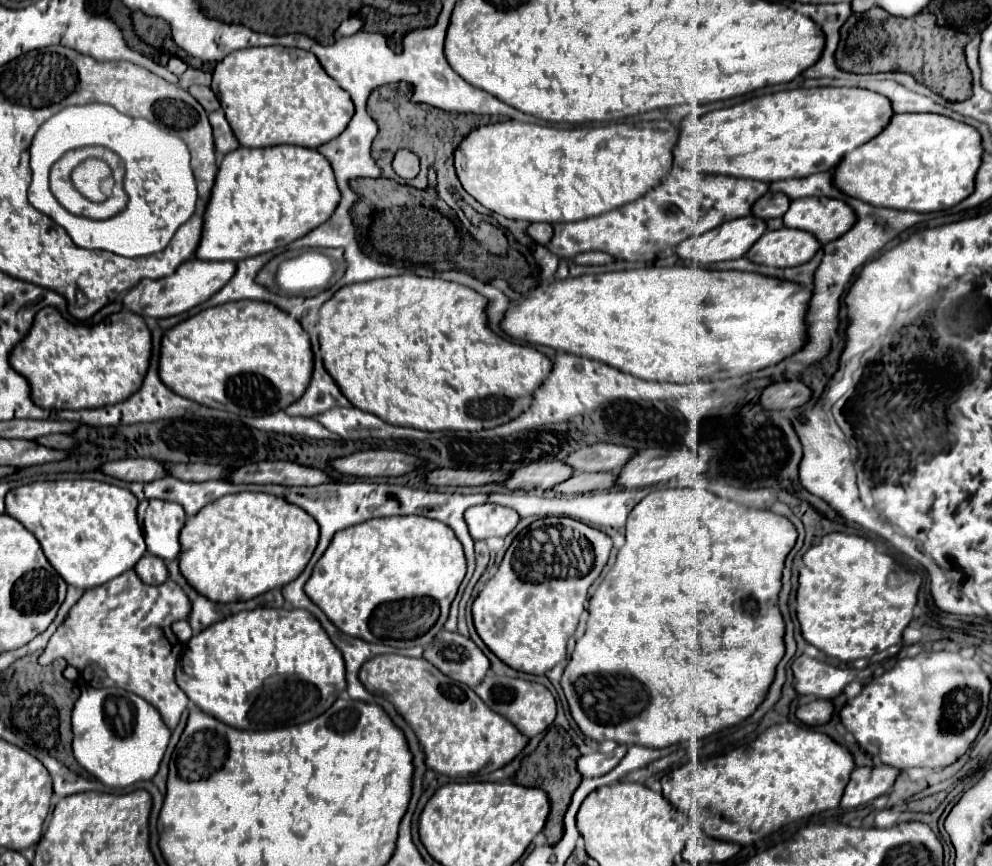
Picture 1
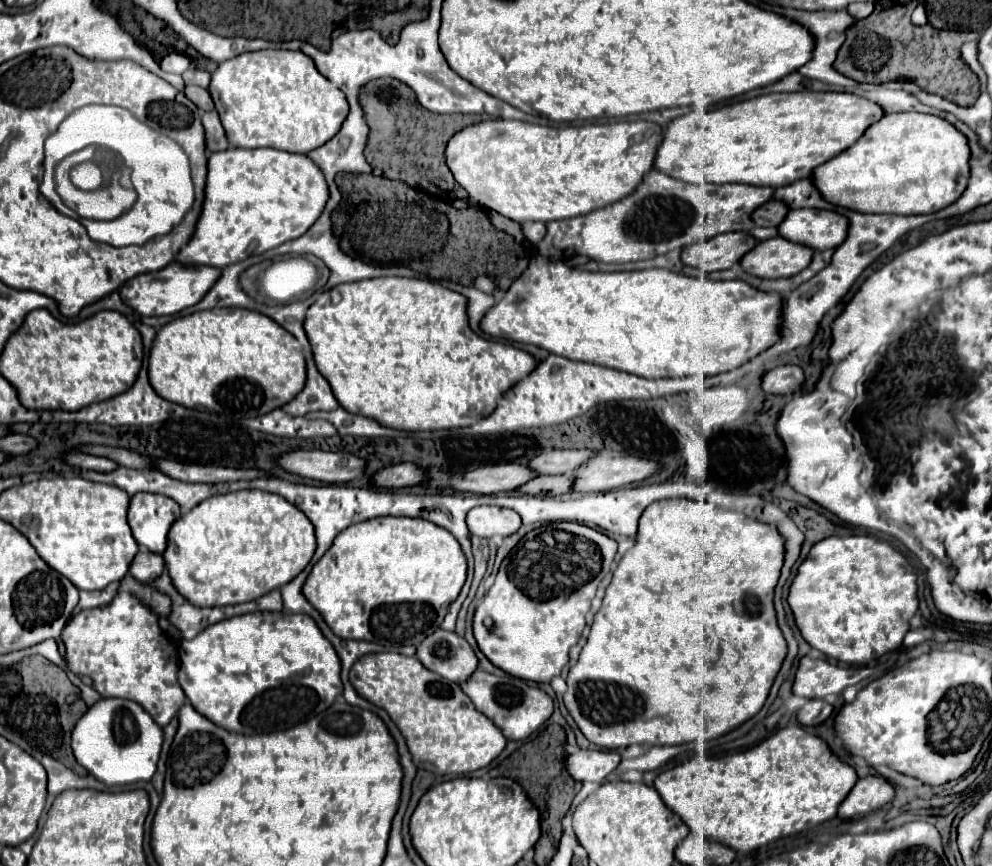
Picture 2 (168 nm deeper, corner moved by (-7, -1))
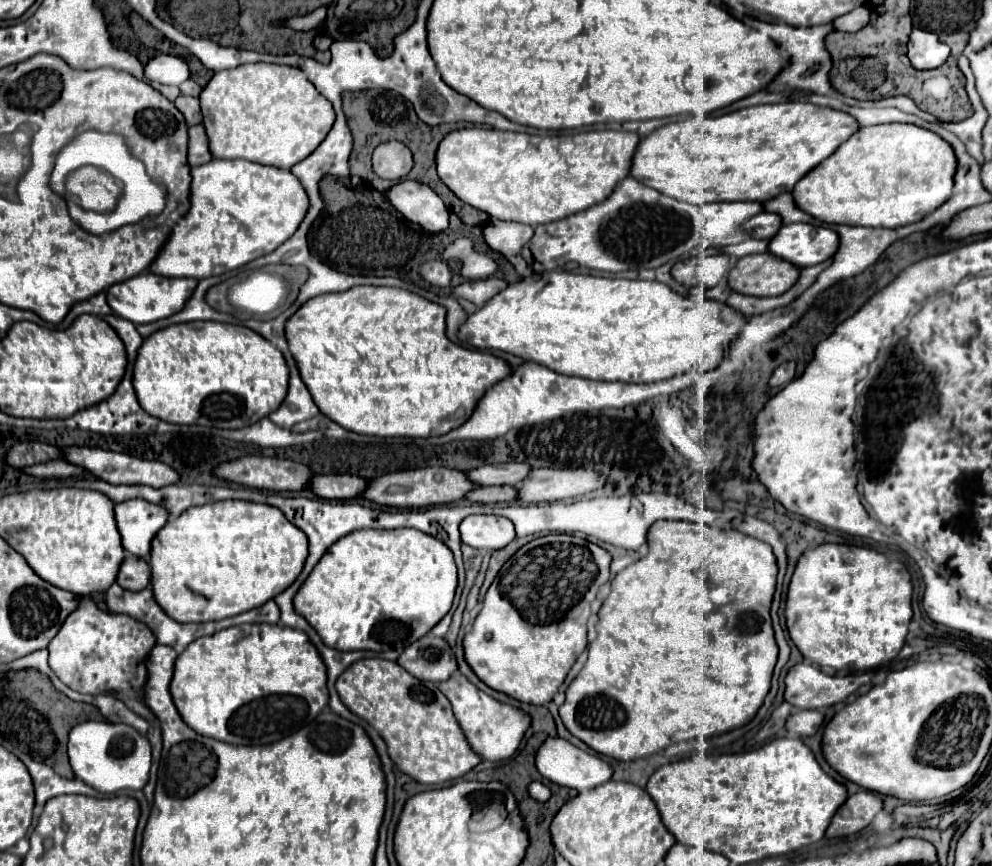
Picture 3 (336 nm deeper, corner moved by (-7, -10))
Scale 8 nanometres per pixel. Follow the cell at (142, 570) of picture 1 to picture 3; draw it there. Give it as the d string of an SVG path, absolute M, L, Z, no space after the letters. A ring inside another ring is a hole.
M129 555L123 559L117 573L117 583L123 589L129 589L129 591L145 589L149 585L149 579L151 579L151 569L145 559L139 559L135 555Z

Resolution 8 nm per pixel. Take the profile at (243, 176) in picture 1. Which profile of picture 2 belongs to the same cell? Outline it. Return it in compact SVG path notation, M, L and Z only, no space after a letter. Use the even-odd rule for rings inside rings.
M229 148L225 152L215 152L209 156L209 174L205 186L205 204L193 238L181 248L177 262L181 264L205 264L215 268L225 268L229 264L241 262L251 254L263 254L283 242L295 240L315 224L321 216L327 200L329 188L319 166L305 154L291 154L273 148Z

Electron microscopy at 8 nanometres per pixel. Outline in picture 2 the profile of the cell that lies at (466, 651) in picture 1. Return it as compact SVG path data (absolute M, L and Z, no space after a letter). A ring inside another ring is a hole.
M437 630L417 648L417 658L425 668L451 682L465 682L477 670L479 660L473 648L455 632Z

